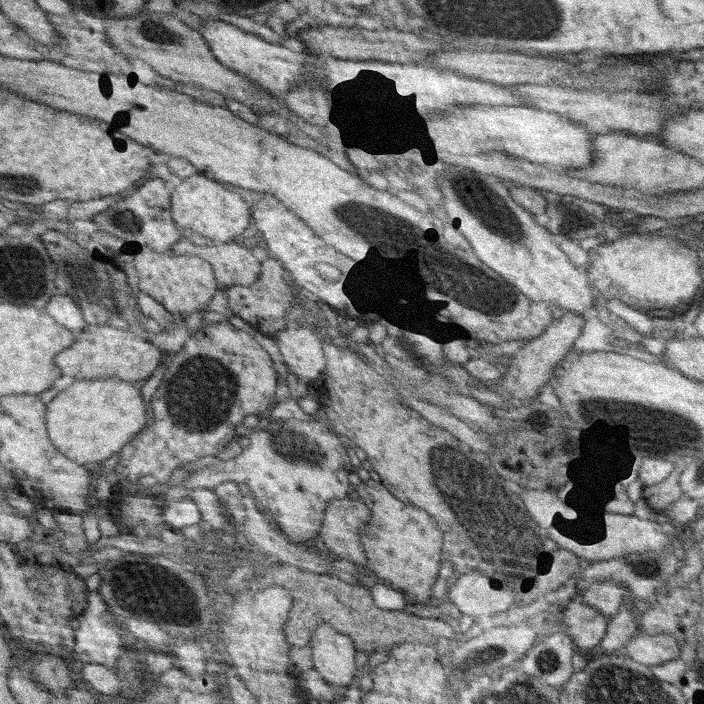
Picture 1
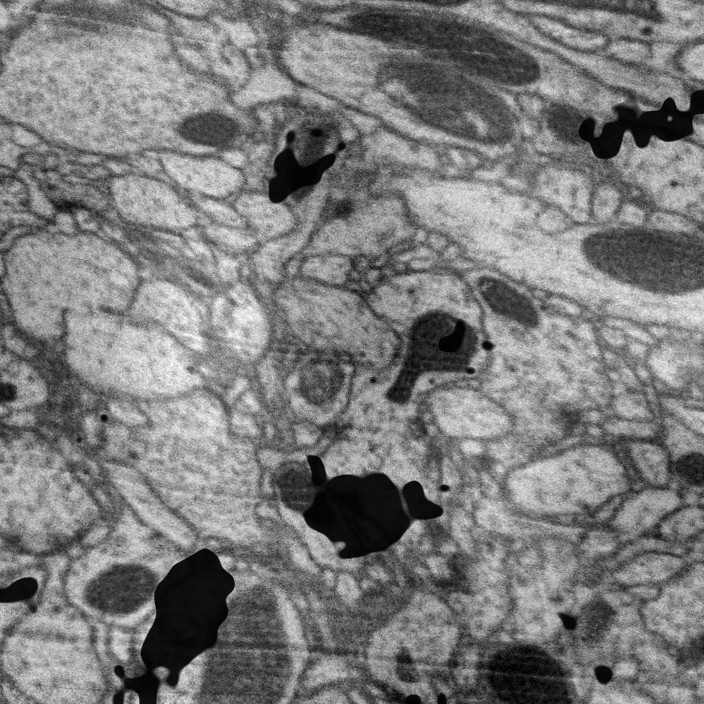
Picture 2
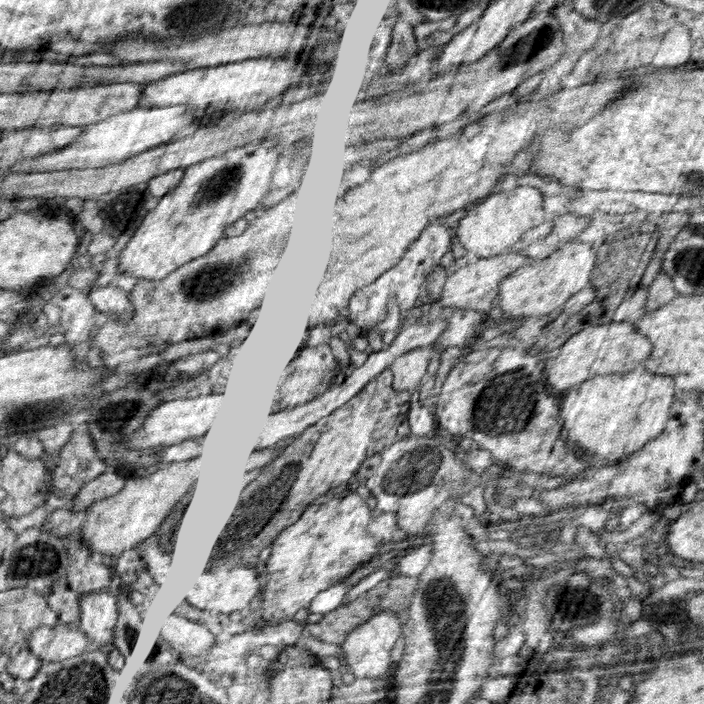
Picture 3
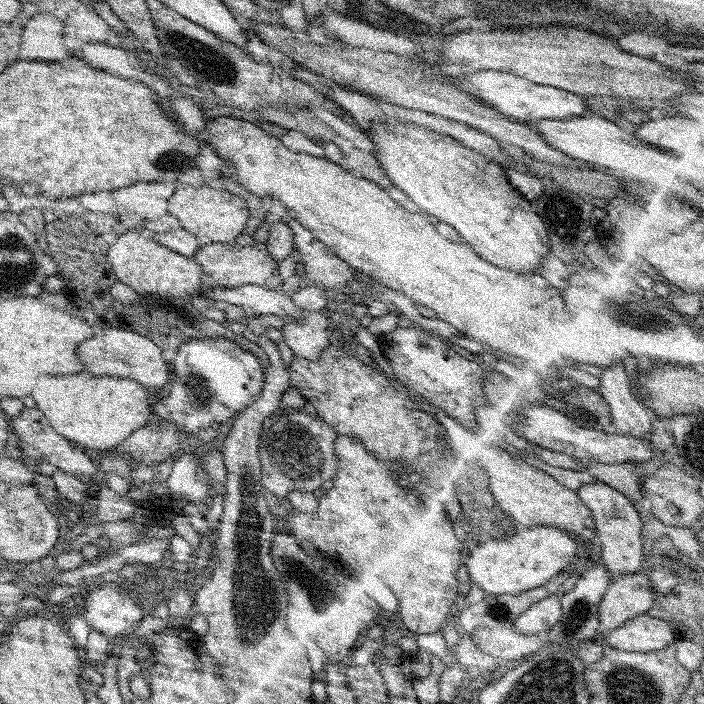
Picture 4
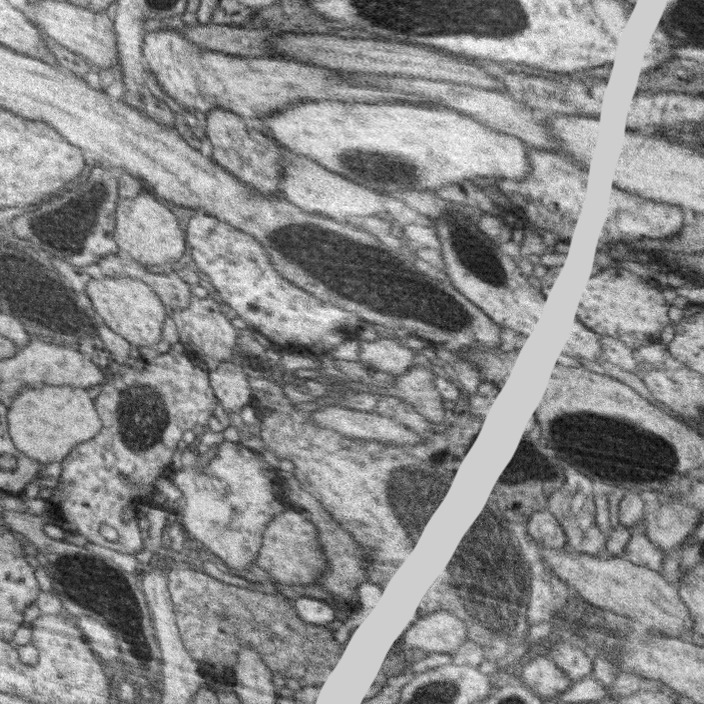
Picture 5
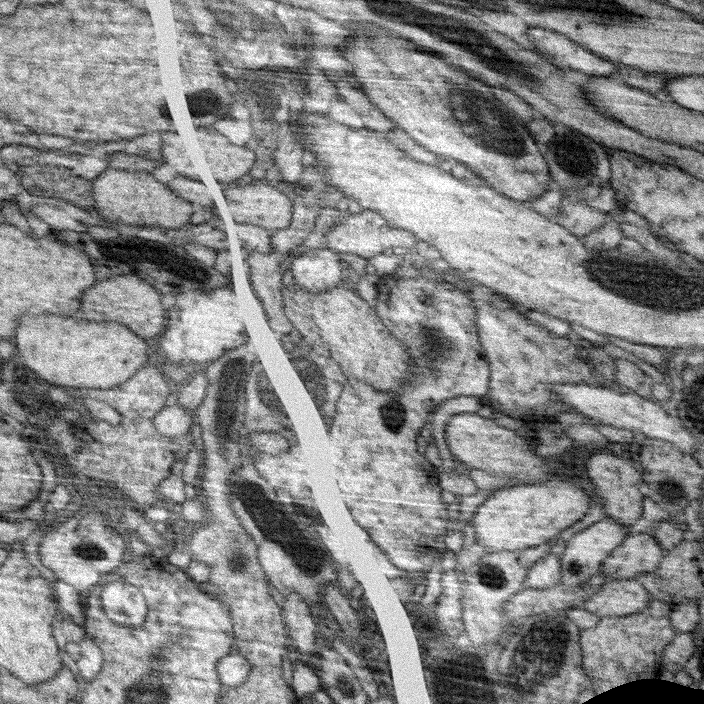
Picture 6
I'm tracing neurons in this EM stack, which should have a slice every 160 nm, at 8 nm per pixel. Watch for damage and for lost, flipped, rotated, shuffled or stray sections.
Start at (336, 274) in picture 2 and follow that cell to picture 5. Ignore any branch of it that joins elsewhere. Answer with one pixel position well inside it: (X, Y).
(229, 382)

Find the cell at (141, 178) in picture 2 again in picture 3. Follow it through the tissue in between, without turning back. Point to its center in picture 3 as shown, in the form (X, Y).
(543, 287)

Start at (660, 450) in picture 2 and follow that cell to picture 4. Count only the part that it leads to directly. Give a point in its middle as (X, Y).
(620, 527)

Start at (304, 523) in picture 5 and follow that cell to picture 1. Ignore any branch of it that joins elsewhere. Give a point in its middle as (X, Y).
(343, 521)

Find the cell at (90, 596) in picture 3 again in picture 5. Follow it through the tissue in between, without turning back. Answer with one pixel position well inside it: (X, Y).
(547, 679)

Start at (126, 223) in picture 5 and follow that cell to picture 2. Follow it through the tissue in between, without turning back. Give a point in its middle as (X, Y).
(212, 177)

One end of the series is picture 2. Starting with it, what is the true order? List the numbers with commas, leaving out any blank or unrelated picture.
2, 6, 4, 3, 1, 5

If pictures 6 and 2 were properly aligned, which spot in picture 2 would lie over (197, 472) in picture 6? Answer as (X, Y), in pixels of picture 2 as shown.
(265, 491)

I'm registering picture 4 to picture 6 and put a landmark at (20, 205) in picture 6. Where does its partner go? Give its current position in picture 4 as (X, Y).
(34, 254)

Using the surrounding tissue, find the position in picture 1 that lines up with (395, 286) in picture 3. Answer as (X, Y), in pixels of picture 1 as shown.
(319, 253)

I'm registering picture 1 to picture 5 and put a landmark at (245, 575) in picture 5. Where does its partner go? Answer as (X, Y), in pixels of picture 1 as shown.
(325, 568)

